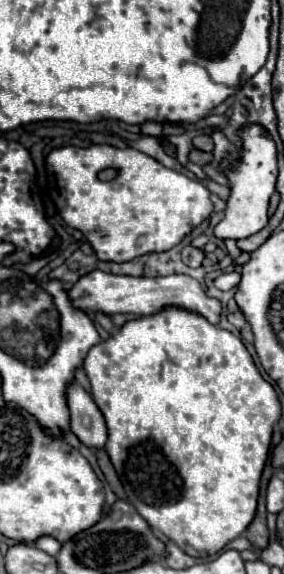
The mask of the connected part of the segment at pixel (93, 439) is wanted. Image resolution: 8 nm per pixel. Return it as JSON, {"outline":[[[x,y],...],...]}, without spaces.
{"outline":[[[75,380],[67,384],[65,390],[67,406],[71,414],[71,432],[89,448],[103,448],[107,442],[107,428],[105,420],[93,404],[93,398],[89,392],[85,392]]]}

